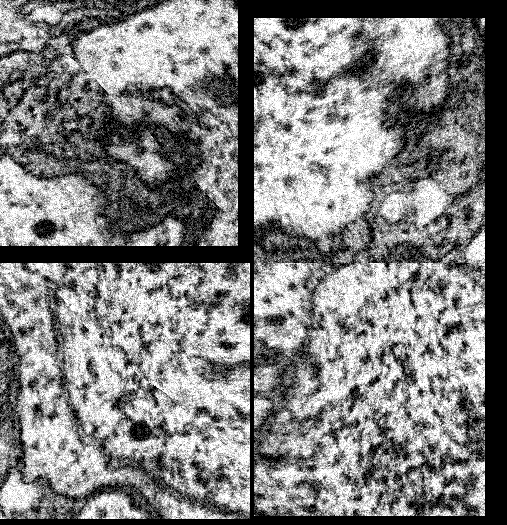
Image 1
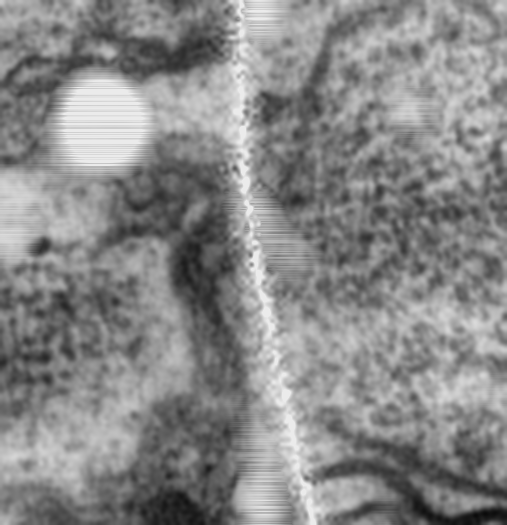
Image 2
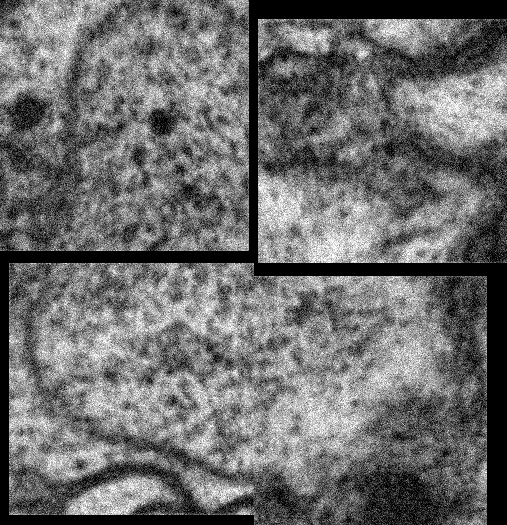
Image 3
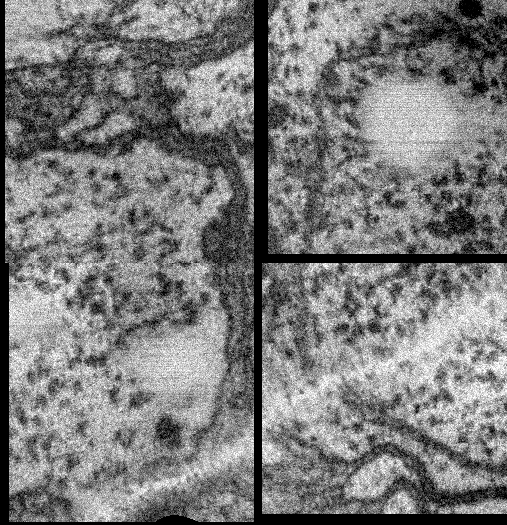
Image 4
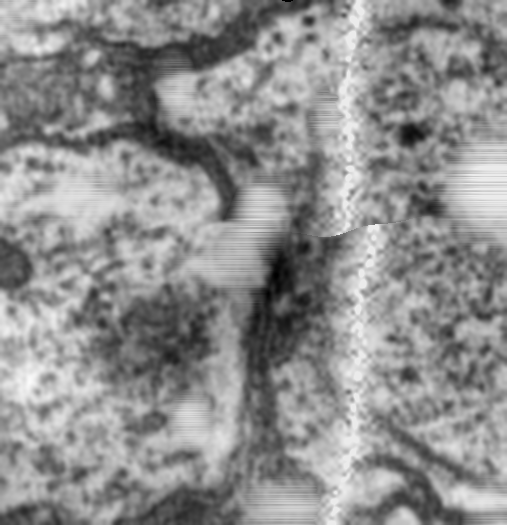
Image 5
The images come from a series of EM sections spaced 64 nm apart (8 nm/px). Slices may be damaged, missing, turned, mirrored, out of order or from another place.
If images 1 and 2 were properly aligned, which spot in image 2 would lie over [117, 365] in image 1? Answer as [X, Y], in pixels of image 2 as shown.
[352, 348]

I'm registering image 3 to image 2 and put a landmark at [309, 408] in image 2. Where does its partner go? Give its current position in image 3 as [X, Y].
[64, 418]

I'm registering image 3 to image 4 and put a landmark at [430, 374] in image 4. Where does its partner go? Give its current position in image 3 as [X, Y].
[174, 384]

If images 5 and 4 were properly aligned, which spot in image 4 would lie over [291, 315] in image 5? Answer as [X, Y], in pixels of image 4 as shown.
[275, 296]

